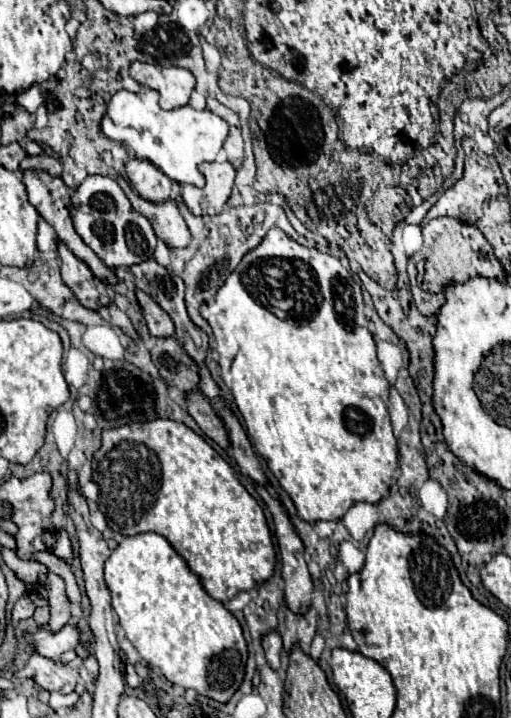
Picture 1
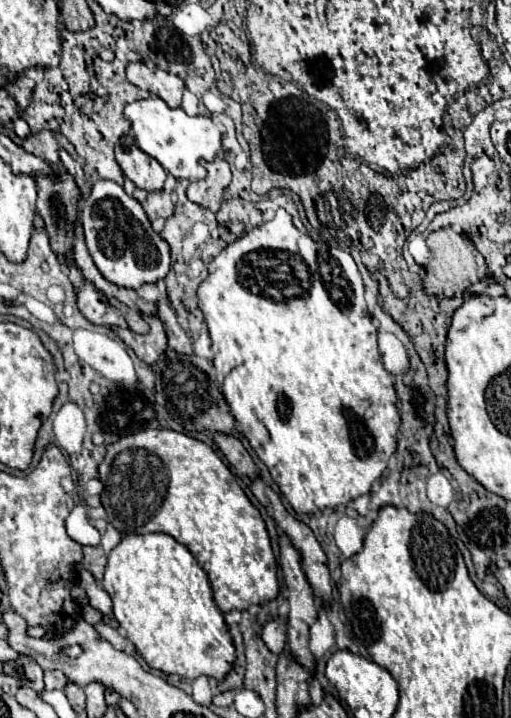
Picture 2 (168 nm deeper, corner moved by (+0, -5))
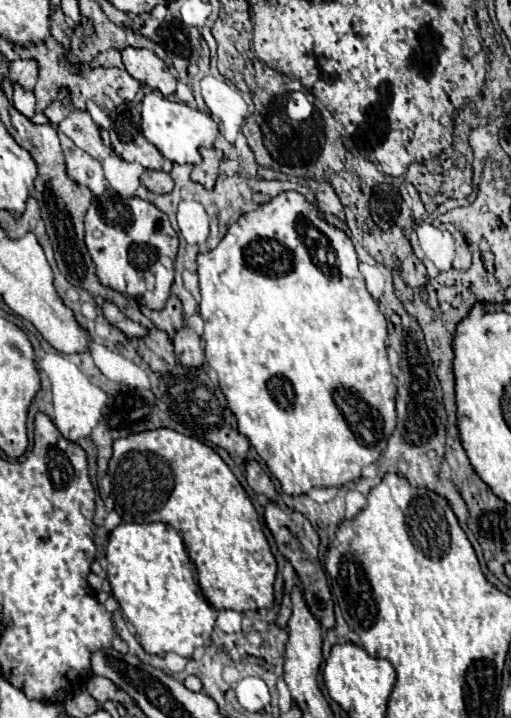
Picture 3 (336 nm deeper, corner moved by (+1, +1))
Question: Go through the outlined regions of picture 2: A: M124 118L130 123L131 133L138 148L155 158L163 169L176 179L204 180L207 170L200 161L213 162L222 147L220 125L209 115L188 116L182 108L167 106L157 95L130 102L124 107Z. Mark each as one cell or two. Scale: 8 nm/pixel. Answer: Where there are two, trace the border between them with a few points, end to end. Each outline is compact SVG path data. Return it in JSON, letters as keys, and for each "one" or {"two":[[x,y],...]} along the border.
{"A":"one"}

